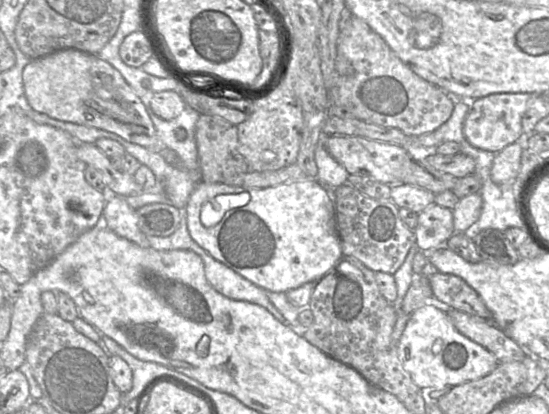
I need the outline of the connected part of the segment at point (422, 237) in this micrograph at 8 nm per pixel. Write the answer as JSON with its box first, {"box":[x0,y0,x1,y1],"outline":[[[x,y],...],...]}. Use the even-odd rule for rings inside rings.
{"box":[414,203,455,252],"outline":[[[432,203],[418,214],[414,229],[416,245],[423,252],[447,247],[446,242],[455,233],[452,210]]]}

